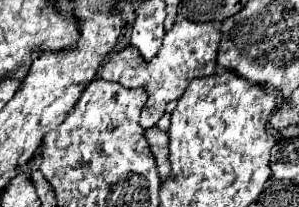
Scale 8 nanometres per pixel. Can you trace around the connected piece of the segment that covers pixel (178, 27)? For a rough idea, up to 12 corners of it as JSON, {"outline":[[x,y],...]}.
{"outline":[[174,22],[152,60],[114,52],[102,80],[144,88],[152,128],[186,86],[216,72],[220,24]]}

